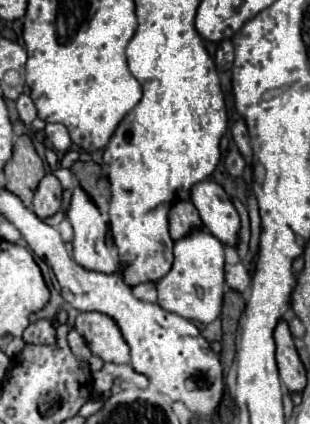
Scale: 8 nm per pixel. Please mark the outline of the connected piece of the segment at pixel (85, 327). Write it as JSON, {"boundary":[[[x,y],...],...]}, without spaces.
{"boundary":[[[82,312],[76,318],[78,334],[88,344],[90,352],[100,356],[104,362],[128,364],[128,344],[124,342],[116,322],[100,312]]]}

